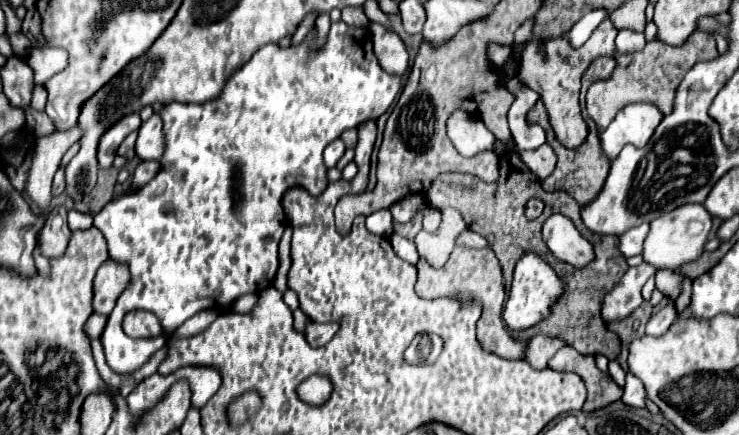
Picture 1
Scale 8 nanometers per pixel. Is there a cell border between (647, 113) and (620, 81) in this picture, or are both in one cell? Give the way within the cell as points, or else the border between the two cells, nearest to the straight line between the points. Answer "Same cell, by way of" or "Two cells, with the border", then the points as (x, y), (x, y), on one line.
Two cells, with the border (601, 134), (614, 120), (616, 113), (632, 103), (653, 103), (660, 108), (660, 111), (665, 116)

